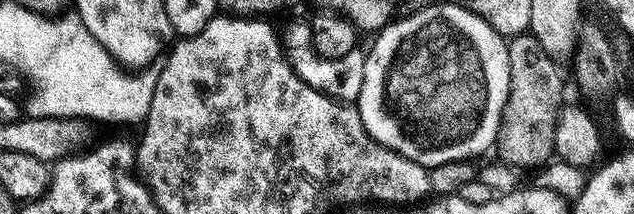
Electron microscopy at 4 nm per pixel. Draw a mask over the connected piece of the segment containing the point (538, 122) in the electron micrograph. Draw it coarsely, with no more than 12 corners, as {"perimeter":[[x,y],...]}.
{"perimeter":[[529,34],[506,45],[496,153],[514,168],[554,156],[559,61]]}

